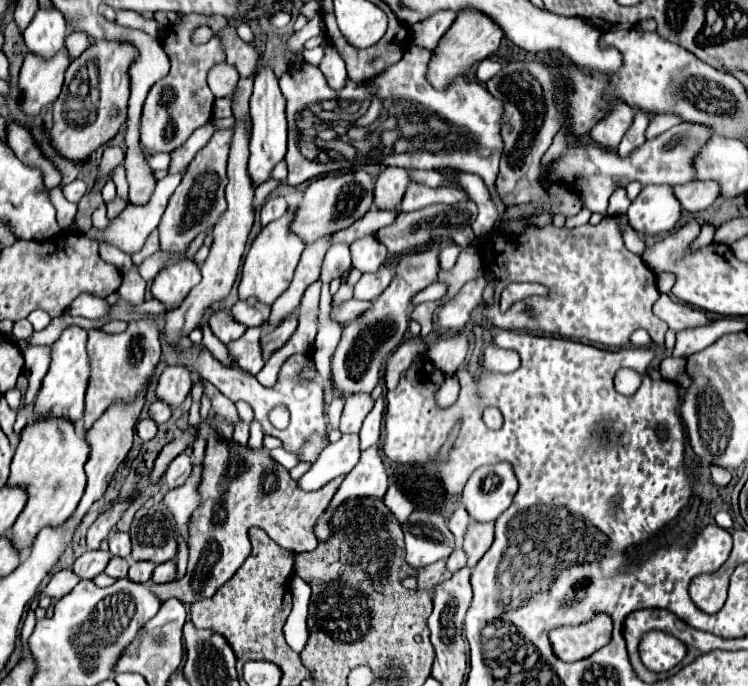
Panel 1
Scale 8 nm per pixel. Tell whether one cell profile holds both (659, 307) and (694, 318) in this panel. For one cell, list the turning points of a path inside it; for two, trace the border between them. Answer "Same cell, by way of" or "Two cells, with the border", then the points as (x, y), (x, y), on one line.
Same cell, by way of (677, 313)

